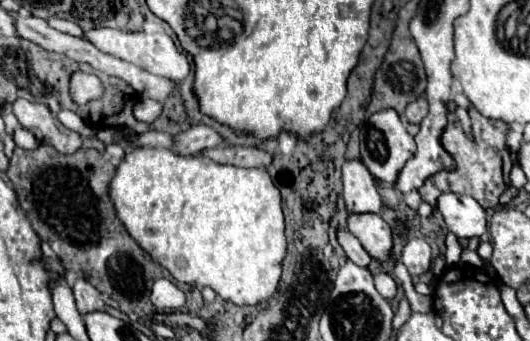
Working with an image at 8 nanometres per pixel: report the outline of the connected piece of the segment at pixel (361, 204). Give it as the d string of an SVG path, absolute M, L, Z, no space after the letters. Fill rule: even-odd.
M359 160L343 164L343 200L347 214L379 214L383 208L375 180Z

